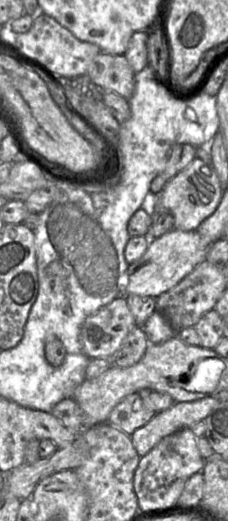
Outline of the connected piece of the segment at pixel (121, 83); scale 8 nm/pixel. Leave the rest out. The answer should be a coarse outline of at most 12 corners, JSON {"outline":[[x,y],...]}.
{"outline":[[100,52],[87,75],[128,100],[136,72],[125,55]]}

